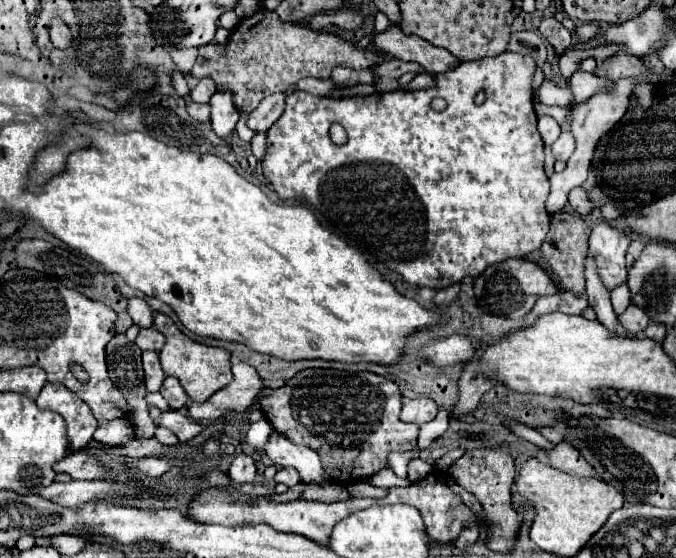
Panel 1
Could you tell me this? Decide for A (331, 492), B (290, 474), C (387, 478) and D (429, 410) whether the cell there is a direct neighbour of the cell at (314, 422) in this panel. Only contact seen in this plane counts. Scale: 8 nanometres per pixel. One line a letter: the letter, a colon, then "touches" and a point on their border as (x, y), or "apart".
A: touches (338, 484)
B: apart
C: touches (378, 471)
D: touches (405, 421)

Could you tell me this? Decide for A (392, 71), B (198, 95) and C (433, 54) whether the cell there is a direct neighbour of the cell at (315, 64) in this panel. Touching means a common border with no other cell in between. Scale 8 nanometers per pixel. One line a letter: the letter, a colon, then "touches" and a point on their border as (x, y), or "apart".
A: touches (379, 64)
B: touches (211, 78)
C: touches (382, 52)

